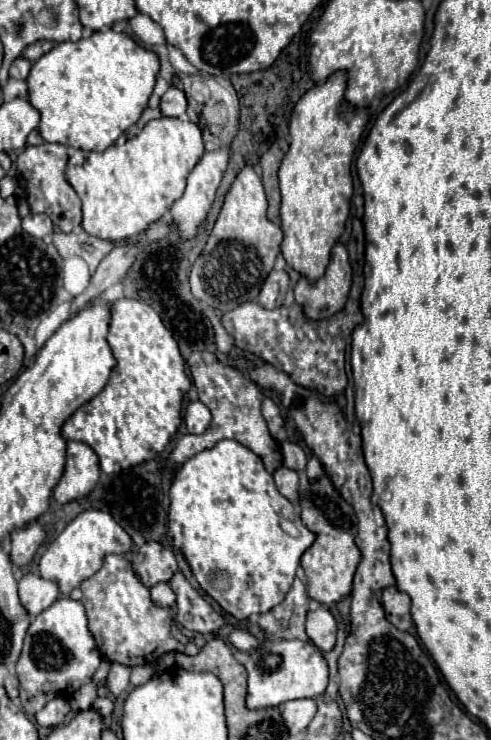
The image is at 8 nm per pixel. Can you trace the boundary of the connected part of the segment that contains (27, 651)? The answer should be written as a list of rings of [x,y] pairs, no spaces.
[[[60,597],[52,607],[36,615],[28,627],[22,653],[16,661],[16,675],[20,679],[20,703],[28,715],[38,713],[50,699],[68,697],[82,685],[92,681],[102,657],[96,649],[94,637],[88,631],[86,611],[80,601]]]

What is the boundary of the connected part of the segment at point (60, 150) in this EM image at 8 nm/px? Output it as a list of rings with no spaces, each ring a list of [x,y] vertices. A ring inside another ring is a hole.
[[[42,143],[38,147],[28,145],[16,161],[16,167],[26,181],[27,202],[30,213],[44,213],[52,219],[52,223],[62,231],[70,233],[74,227],[82,223],[80,199],[72,185],[66,179],[66,163],[68,163],[68,147],[58,143]]]

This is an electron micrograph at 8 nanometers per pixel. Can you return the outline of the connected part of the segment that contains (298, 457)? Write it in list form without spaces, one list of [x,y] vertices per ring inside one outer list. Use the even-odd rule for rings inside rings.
[[[284,441],[282,443],[282,455],[284,455],[284,465],[288,469],[304,469],[306,467],[306,453],[298,443],[292,441]]]

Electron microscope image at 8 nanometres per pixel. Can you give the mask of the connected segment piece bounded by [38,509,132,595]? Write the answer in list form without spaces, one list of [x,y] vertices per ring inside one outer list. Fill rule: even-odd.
[[[88,509],[88,511],[80,513],[74,521],[70,521],[66,525],[66,529],[50,543],[50,547],[40,557],[38,569],[44,579],[58,583],[62,595],[70,595],[72,589],[80,587],[80,583],[84,579],[92,577],[102,567],[102,559],[108,553],[126,555],[130,551],[130,547],[132,547],[130,535],[114,521],[114,517],[110,513]]]

